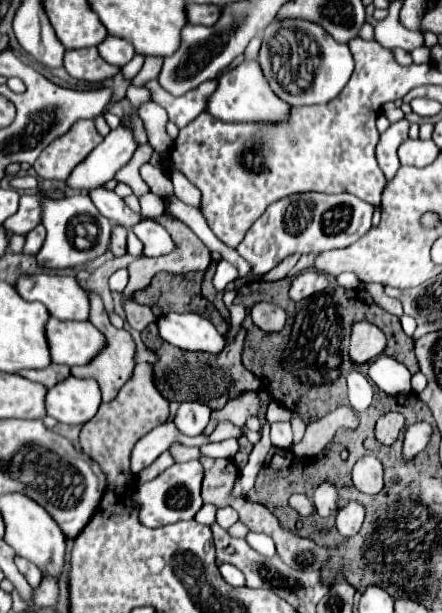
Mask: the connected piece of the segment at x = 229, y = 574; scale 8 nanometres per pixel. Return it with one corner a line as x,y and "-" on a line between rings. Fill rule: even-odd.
220,565
220,573
222,573
222,577
228,585
232,585
232,587
242,587
244,585
244,575
234,565

